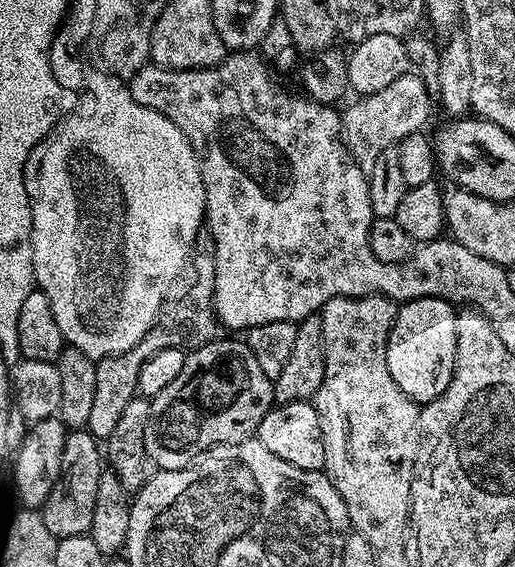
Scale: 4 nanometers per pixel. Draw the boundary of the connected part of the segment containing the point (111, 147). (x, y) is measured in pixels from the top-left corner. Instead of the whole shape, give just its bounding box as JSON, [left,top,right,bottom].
[23,71,207,361]

